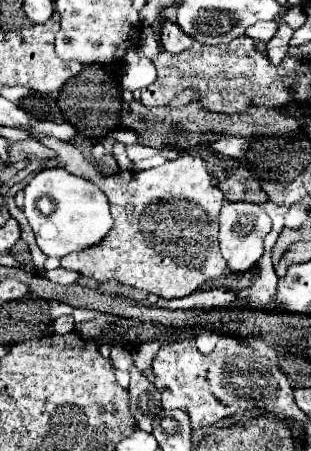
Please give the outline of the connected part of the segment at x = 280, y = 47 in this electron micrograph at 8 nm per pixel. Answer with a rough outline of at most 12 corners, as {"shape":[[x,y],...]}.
{"shape":[[278,18],[280,28],[266,44],[270,64],[280,64],[292,38],[292,28]]}

